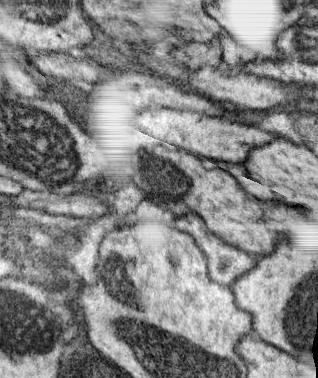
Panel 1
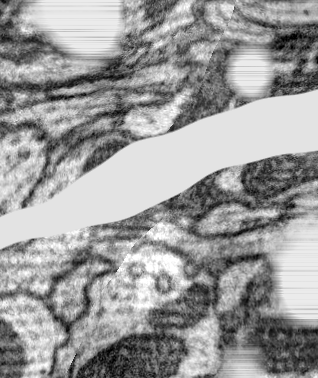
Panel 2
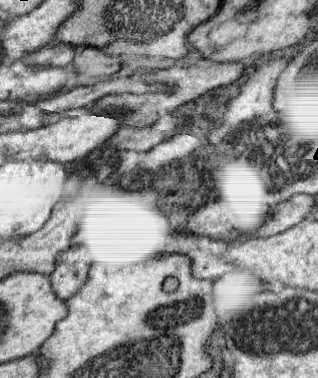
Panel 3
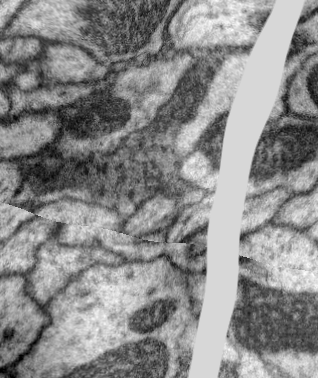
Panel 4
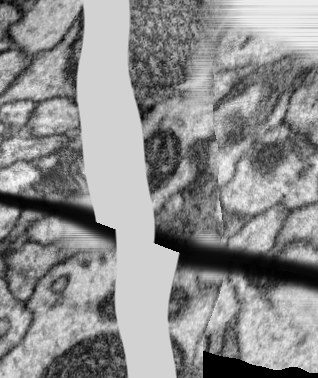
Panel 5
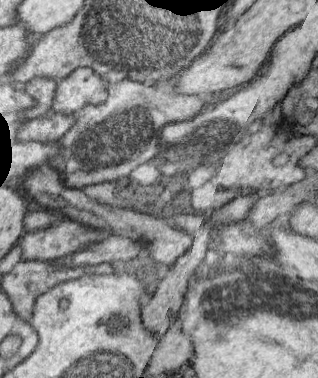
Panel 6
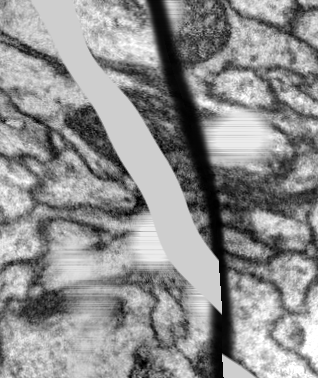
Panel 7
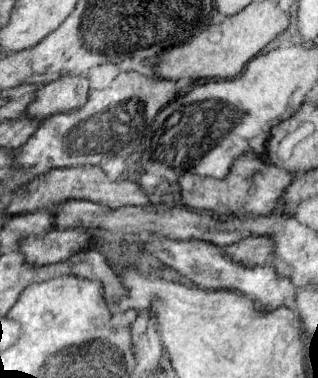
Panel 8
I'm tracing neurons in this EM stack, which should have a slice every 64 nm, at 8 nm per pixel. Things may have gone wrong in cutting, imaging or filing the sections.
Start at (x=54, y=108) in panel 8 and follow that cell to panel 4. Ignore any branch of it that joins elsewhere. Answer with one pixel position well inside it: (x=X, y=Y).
(x=70, y=63)

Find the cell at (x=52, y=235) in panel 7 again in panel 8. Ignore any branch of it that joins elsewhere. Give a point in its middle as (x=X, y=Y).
(x=256, y=250)

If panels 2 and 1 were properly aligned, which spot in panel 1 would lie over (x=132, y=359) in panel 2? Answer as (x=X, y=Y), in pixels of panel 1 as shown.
(x=182, y=362)

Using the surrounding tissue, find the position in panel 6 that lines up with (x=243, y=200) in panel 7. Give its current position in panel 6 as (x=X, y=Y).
(x=75, y=216)

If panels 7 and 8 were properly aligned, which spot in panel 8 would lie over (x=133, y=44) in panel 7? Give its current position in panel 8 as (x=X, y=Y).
(x=213, y=53)

